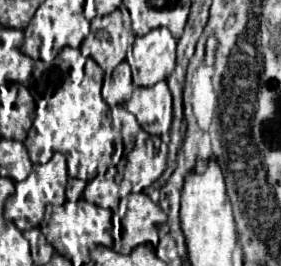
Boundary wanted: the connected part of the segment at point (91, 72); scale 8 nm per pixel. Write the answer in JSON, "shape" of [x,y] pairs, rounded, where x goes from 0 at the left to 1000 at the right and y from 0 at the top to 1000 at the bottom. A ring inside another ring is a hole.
{"shape":[[[281,211],[242,271],[224,316],[125,316],[117,271],[117,353],[125,353],[125,440],[89,549],[117,617],[160,617],[196,571],[231,579],[242,654],[317,684],[367,632],[416,620],[434,594],[441,545],[431,492],[399,466],[388,398],[374,398],[359,357],[367,267],[327,222]],[[231,511],[246,534],[231,534]]]}

